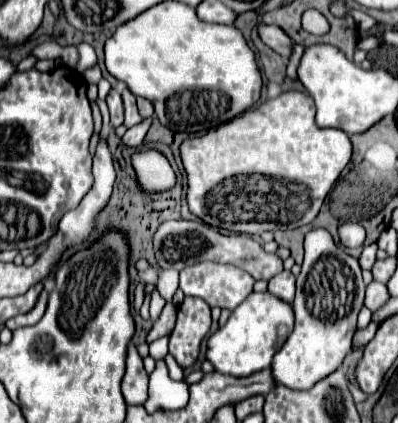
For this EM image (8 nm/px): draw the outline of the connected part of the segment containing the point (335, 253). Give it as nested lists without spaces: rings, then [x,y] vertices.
[[[327,229],[309,231],[305,235],[305,261],[297,277],[297,295],[293,301],[295,329],[275,353],[271,367],[275,381],[291,389],[309,389],[335,371],[351,349],[363,301],[365,283],[359,261],[347,255]]]

